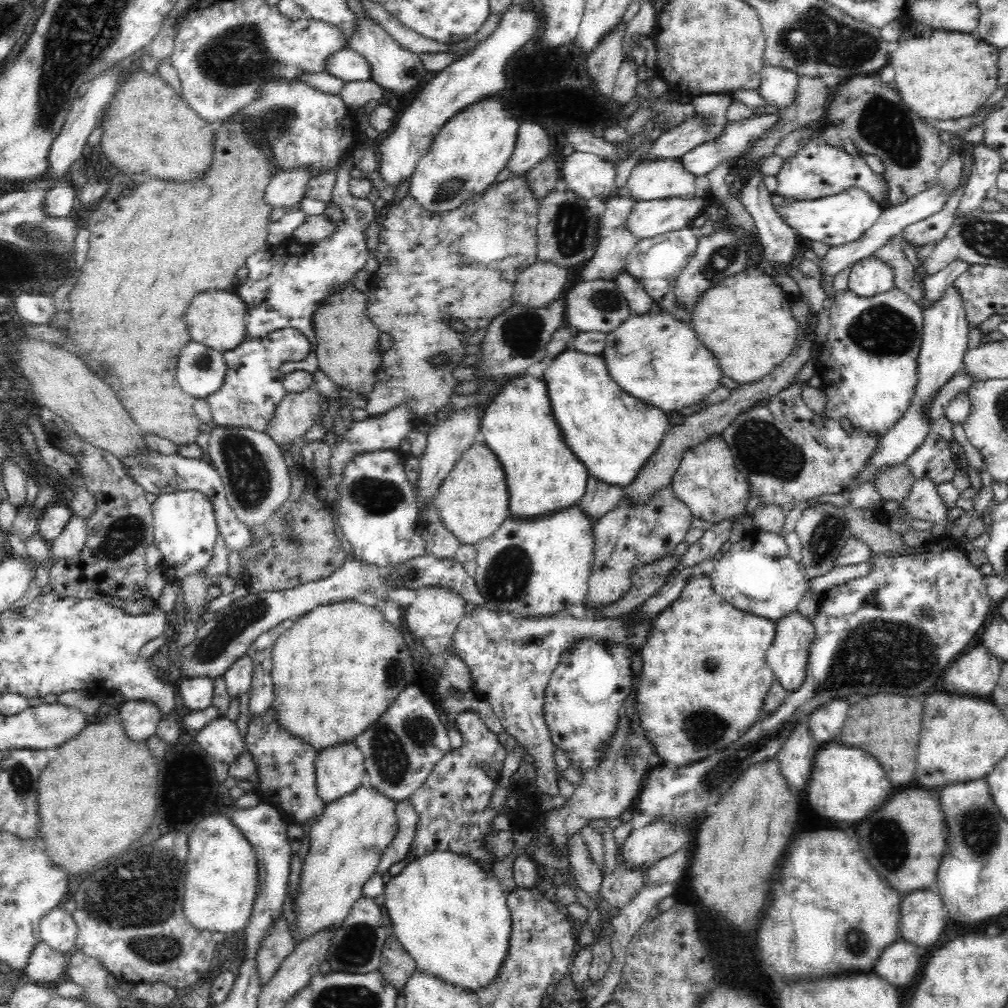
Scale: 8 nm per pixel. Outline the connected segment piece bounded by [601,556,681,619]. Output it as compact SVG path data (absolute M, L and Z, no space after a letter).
M671 556L666 561L661 560L634 570L630 591L615 604L606 605L601 610L602 616L609 619L626 617L626 614L644 604L648 598L657 594L664 584L667 584L671 576L670 570L676 568L680 561L680 557Z

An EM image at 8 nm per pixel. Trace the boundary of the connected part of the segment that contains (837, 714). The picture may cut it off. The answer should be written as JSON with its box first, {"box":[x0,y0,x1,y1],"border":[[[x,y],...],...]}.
{"box":[807,699,848,745],"border":[[[834,699],[816,708],[808,716],[807,730],[811,738],[820,745],[835,741],[834,732],[841,730],[842,724],[846,722],[846,714],[848,714],[846,700]]]}

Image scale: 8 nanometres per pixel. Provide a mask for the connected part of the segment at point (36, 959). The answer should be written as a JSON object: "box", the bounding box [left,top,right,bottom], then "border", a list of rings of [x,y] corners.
{"box":[22,941,66,987],"border":[[[41,941],[34,946],[22,973],[25,981],[53,987],[56,982],[60,982],[60,976],[65,973],[66,968],[66,958],[63,954],[52,950]]]}

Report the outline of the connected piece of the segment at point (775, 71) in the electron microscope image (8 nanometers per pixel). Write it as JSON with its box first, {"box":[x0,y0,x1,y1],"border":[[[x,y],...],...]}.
{"box":[759,66,799,108],"border":[[[766,66],[761,71],[761,86],[759,95],[766,101],[767,106],[788,108],[796,100],[799,75],[792,70],[776,66]]]}

